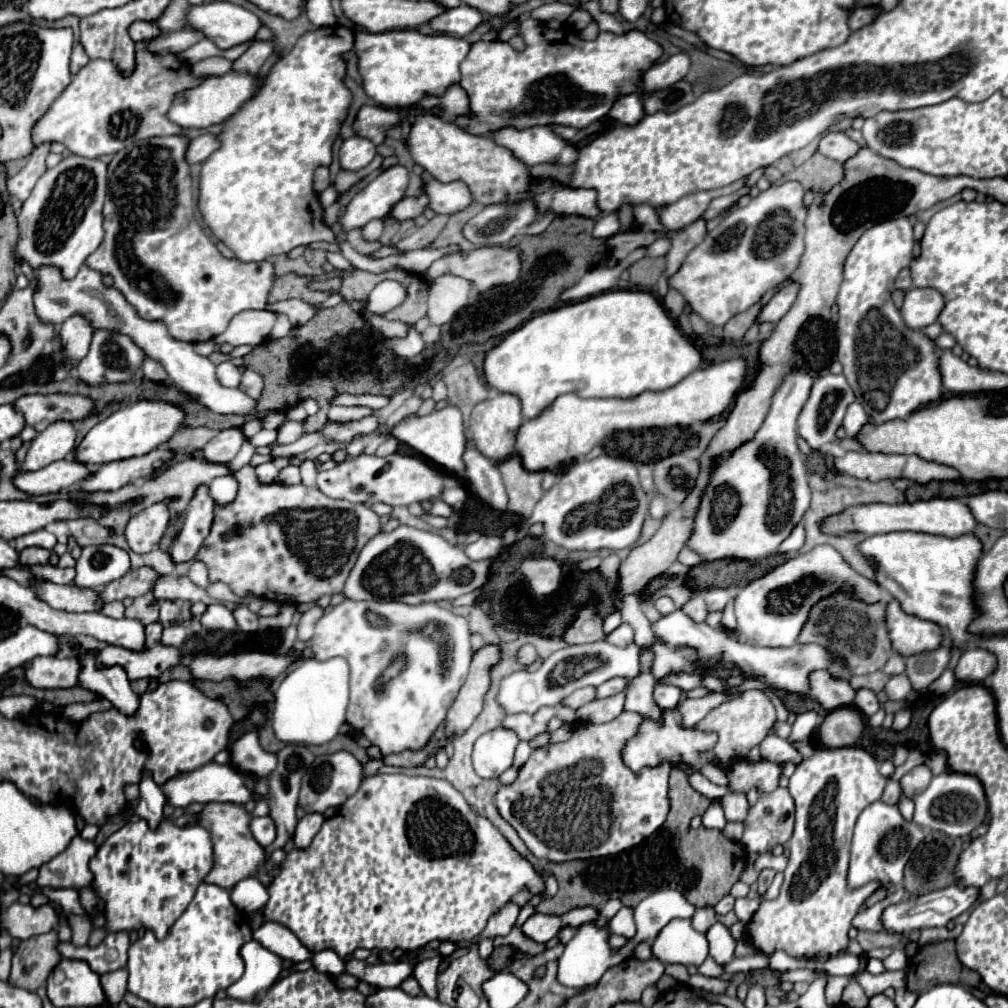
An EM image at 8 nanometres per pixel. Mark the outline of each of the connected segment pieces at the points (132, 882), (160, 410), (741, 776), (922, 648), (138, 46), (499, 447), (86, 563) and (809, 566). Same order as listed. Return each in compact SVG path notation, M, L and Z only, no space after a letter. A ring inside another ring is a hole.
M171 818L151 830L145 820L129 822L111 834L91 858L91 888L105 902L105 922L111 932L149 928L157 940L185 912L197 884L213 868L211 834L201 824L177 826Z
M137 400L129 402L109 418L101 420L97 426L89 430L89 434L79 444L75 458L85 464L103 464L133 456L143 456L153 448L165 444L183 424L185 410L177 404L169 404L163 400Z
M737 760L733 768L727 770L729 778L729 790L747 794L751 788L757 788L759 792L773 792L773 788L779 786L779 778L783 774L783 764L759 760L759 762L747 762Z
M891 600L887 606L887 628L893 650L901 656L913 656L941 648L943 630L933 622L919 620L917 616L903 612L897 600Z
M151 40L135 42L135 68L129 76L123 76L113 60L89 60L47 114L33 126L35 146L51 140L65 144L77 156L99 158L103 154L115 154L125 144L137 140L181 134L183 130L167 116L173 96L195 88L205 78L195 76L177 56L153 56L149 44Z
M495 394L493 398L477 404L473 408L473 414L471 414L471 424L469 424L469 436L475 444L475 448L495 460L495 462L503 462L507 458L513 456L513 446L515 446L515 432L517 428L521 426L523 422L523 416L521 416L521 404L519 404L519 398L513 396L513 394Z
M111 544L89 546L89 548L83 548L77 560L75 584L81 588L105 586L125 576L129 568L131 568L131 560L123 548L117 548Z
M817 546L809 554L789 558L785 564L739 590L735 600L739 632L747 642L753 642L755 646L791 648L803 622L807 620L811 606L819 598L831 596L839 590L851 590L865 602L877 602L885 598L885 590L857 574L847 562L843 562L839 552L835 552L831 546Z

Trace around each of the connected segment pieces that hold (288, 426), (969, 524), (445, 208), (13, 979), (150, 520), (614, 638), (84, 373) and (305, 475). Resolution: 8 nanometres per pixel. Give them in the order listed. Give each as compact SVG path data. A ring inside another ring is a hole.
M289 420L285 422L281 428L279 428L279 444L291 444L295 440L299 440L303 436L303 422L295 422L295 420Z
M933 498L933 500L919 500L915 504L903 502L903 504L867 504L867 506L857 506L851 510L845 510L837 516L831 516L825 520L823 530L827 534L845 534L845 532L863 532L867 536L871 534L883 534L883 532L897 532L897 530L915 530L915 532L927 532L927 534L939 534L939 536L965 536L973 534L977 528L977 520L973 520L973 512L961 504L961 500L943 500L943 498Z
M431 180L423 192L429 196L429 208L435 214L457 214L463 212L465 208L469 208L469 204L473 202L469 188L463 182L449 182L449 184L441 184L439 180Z
M57 930L41 936L33 936L15 950L9 984L15 988L23 988L35 992L45 984L49 972L61 960L61 954L55 950Z
M159 502L133 516L125 530L125 538L131 550L139 554L151 552L165 534L167 524L169 524L169 510L165 502Z
M621 624L611 634L607 634L605 640L613 646L627 646L629 642L633 642L633 628L629 624Z
M97 330L93 334L89 354L77 366L77 376L89 386L101 386L109 382L131 382L133 376L143 376L143 362L145 362L145 352L137 348L137 344L133 344L129 336Z
M305 458L305 460L301 460L299 468L301 468L303 484L305 484L305 486L313 486L313 484L315 484L315 476L317 476L317 464L315 464L315 460Z

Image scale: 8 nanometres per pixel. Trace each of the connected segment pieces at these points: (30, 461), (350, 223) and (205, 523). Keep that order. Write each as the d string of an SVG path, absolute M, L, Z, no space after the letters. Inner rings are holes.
M57 420L49 424L49 428L45 428L33 438L31 448L23 462L23 470L25 472L41 470L51 462L67 458L75 448L75 438L77 438L77 430L73 422Z
M391 166L373 182L369 182L347 206L341 220L343 230L365 226L373 218L385 216L395 202L399 202L409 184L409 170L405 166Z
M201 484L197 486L189 502L183 528L173 542L171 556L175 562L191 562L195 558L199 546L209 534L211 522L213 522L213 498L209 494L209 486Z

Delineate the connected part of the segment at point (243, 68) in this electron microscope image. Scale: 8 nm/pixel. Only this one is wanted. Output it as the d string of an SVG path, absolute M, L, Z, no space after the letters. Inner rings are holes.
M253 42L253 46L249 46L245 50L245 54L241 54L235 62L233 62L233 72L245 72L245 74L259 74L263 62L271 56L273 52L273 42Z

